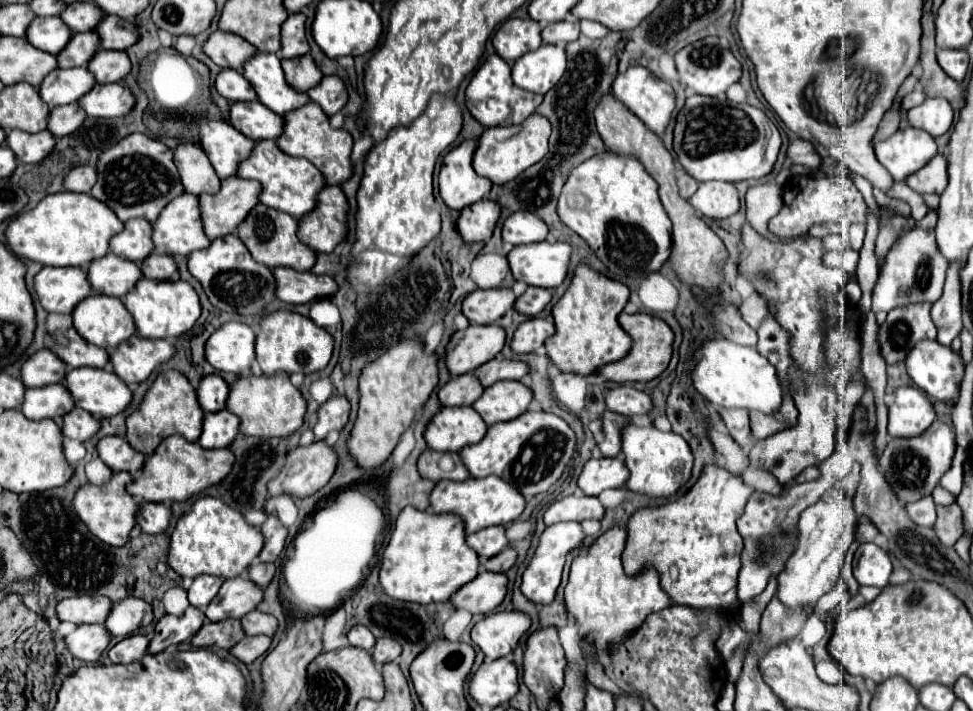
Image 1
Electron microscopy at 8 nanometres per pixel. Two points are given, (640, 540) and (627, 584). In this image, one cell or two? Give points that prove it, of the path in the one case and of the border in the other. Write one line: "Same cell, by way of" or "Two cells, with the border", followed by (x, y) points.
Two cells, with the border (626, 525), (628, 533), (626, 547), (622, 554), (624, 570), (629, 575), (634, 575), (645, 567), (655, 567), (659, 572), (661, 587), (666, 592)

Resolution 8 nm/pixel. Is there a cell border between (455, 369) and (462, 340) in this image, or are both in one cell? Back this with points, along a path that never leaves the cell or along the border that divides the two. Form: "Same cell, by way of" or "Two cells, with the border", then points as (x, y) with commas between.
Same cell, by way of (455, 355)

